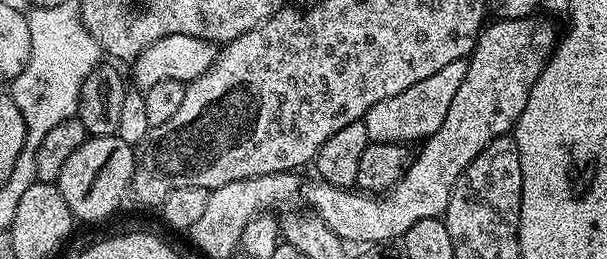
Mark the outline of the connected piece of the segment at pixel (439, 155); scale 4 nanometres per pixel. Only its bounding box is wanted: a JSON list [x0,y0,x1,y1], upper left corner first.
[304,17,558,243]

